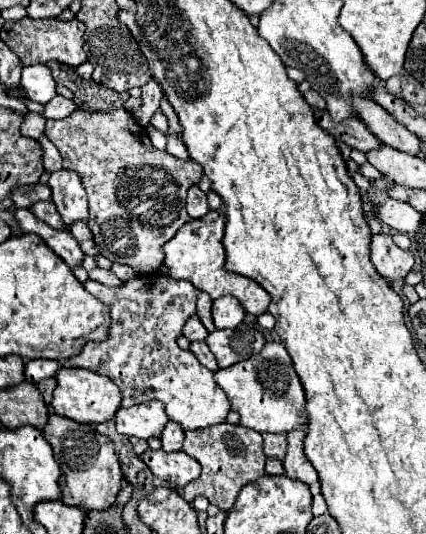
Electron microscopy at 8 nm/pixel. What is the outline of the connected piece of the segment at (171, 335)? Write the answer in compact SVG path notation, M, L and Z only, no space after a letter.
M148 273L148 275L138 275L130 281L124 281L120 287L106 287L100 281L88 279L84 283L84 289L110 307L110 313L112 313L110 335L102 343L88 341L78 355L66 361L66 365L84 367L94 373L110 377L120 387L122 407L140 405L142 401L150 401L150 399L162 401L166 407L166 415L172 421L180 423L184 429L202 429L202 427L210 427L210 425L226 421L226 415L230 411L228 395L214 381L212 371L202 367L200 361L192 357L190 351L180 349L176 343L176 339L182 335L184 323L196 315L196 293L198 291L194 289L194 285L190 285L190 281L178 281L168 275Z

